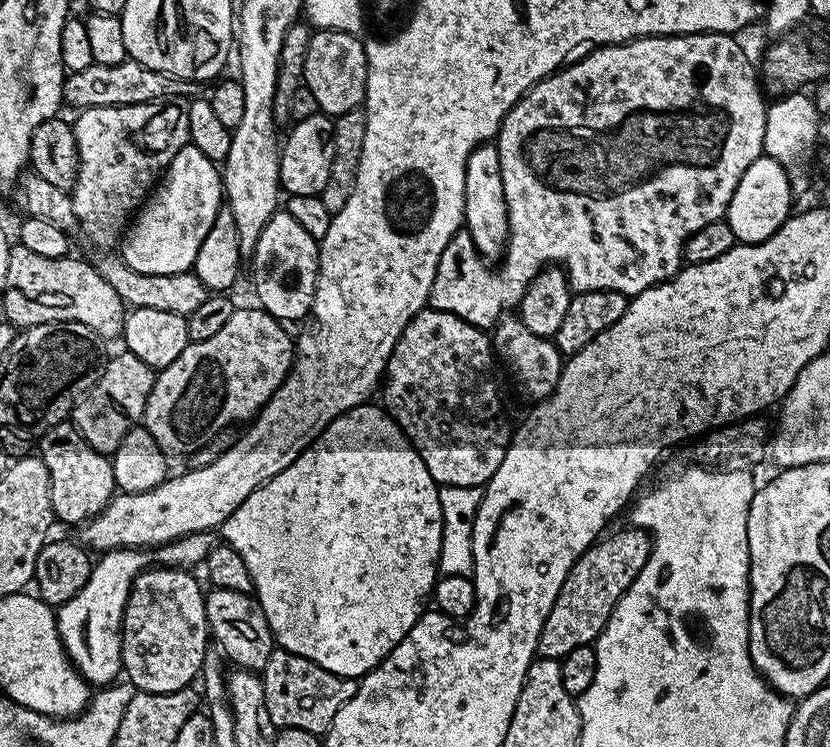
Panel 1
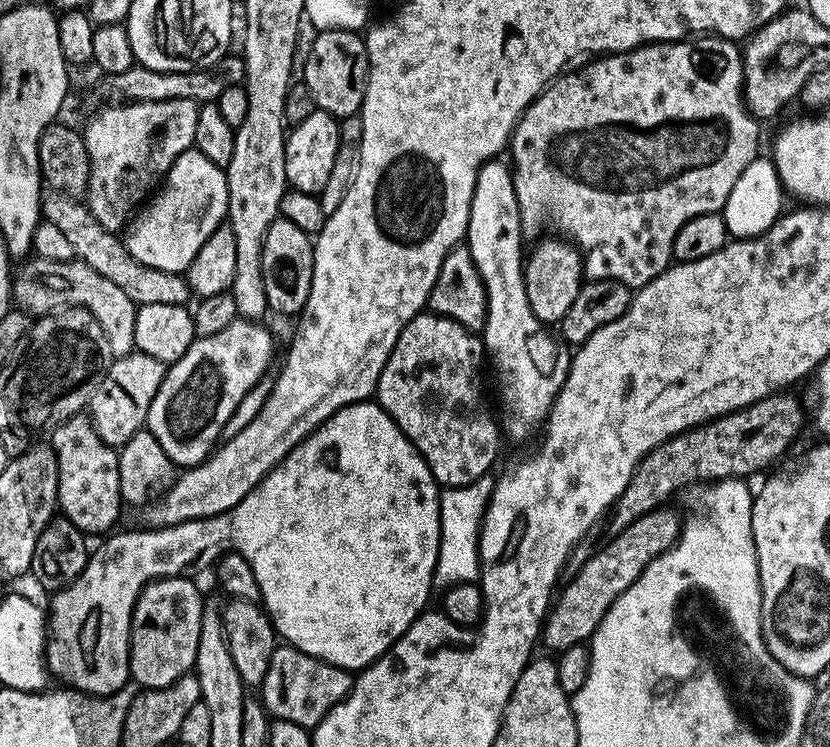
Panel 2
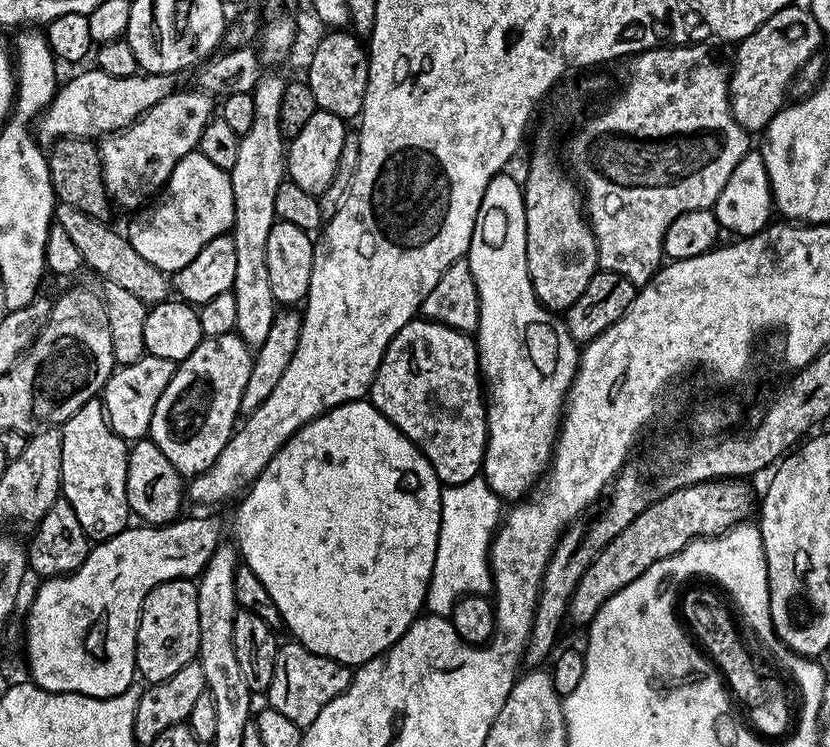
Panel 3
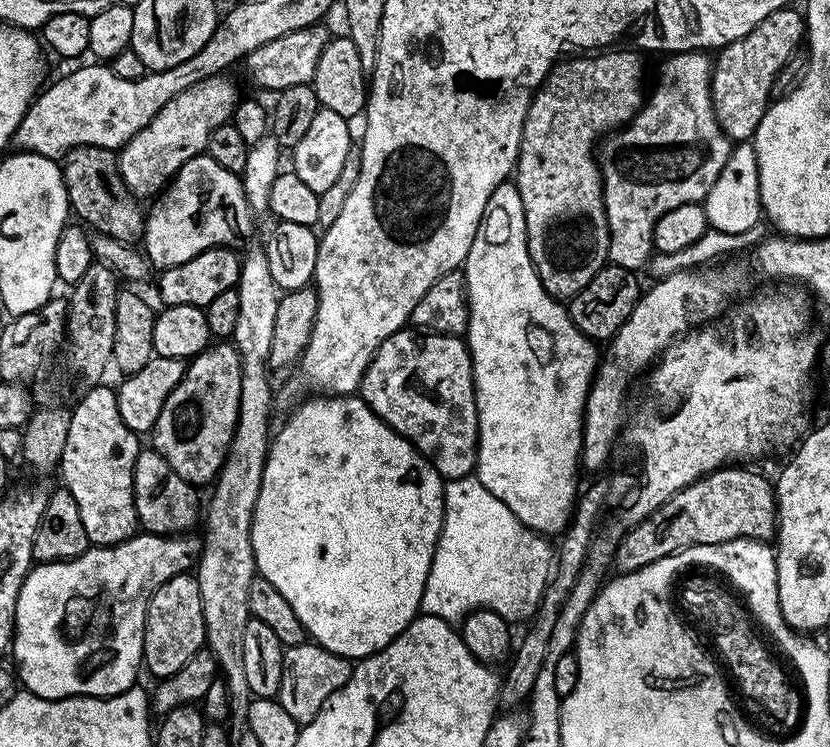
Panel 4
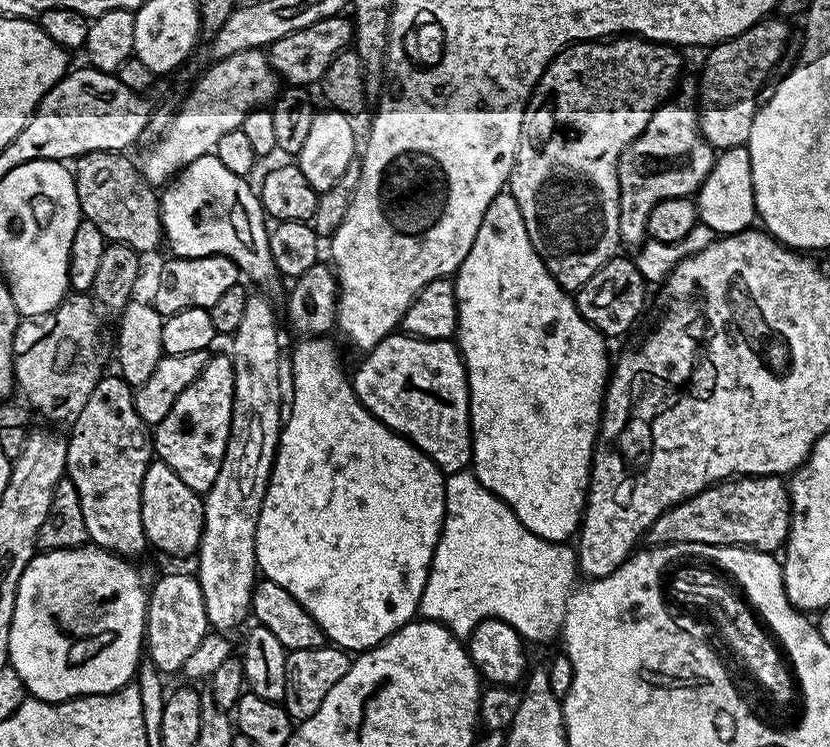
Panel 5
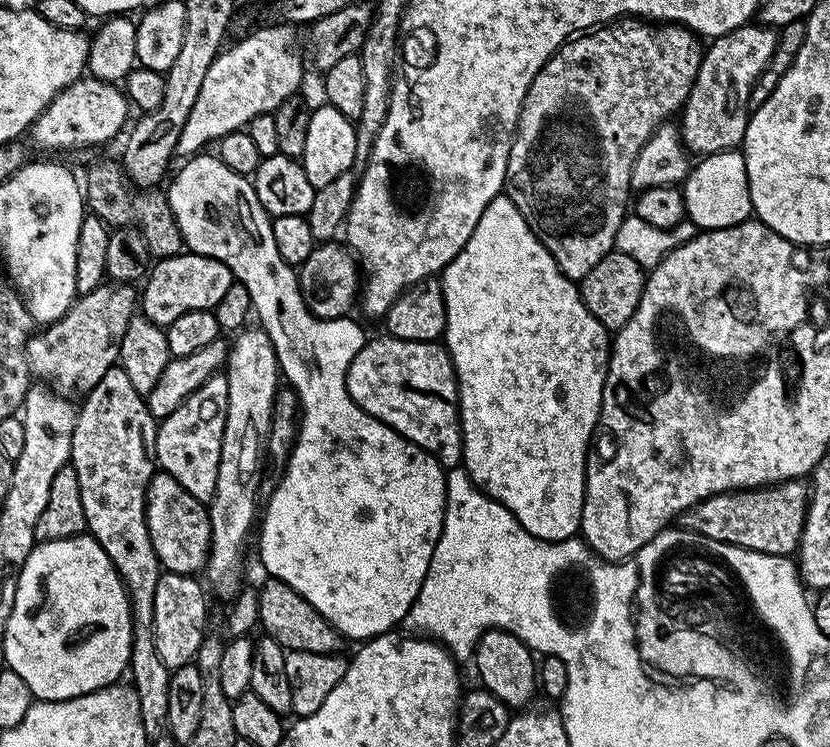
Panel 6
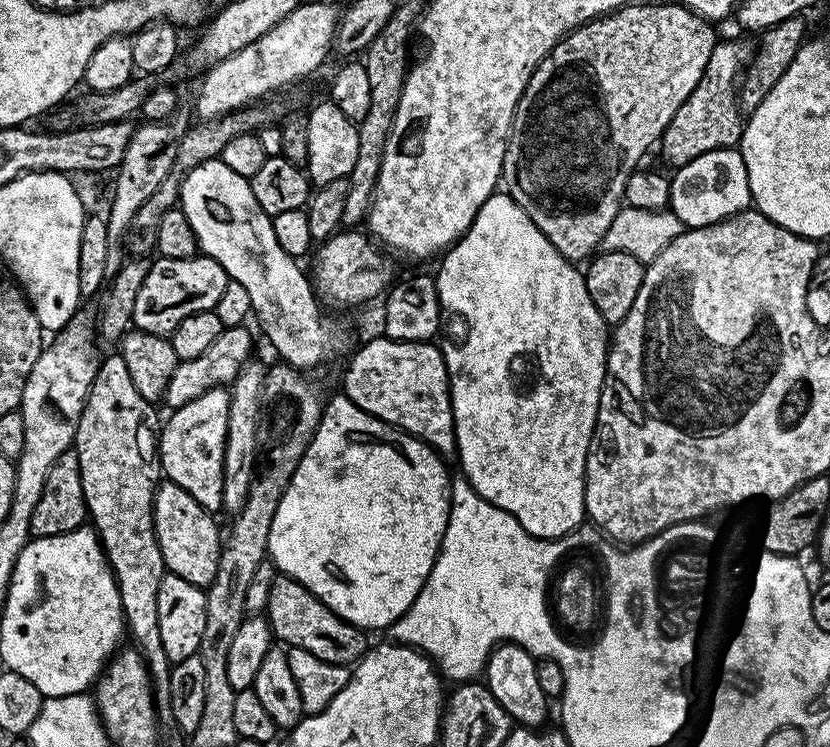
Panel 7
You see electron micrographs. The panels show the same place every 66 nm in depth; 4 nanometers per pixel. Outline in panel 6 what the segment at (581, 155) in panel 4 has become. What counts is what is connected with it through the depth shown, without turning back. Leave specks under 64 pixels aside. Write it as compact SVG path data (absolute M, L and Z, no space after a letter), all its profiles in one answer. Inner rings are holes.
M621 18L607 26L597 27L587 34L577 35L571 42L564 43L547 60L543 70L534 78L516 123L516 134L512 138L512 149L506 166L504 188L506 195L514 202L514 206L518 206L522 218L526 218L532 233L539 238L546 250L552 252L556 268L562 270L562 274L566 274L566 278L577 282L584 280L586 274L590 274L590 270L594 270L594 266L598 266L598 262L602 262L604 255L615 249L618 226L624 221L626 215L624 207L627 206L628 208L630 204L628 192L630 193L632 188L632 167L636 161L636 156L642 150L646 141L651 138L652 133L661 124L672 118L675 112L677 115L683 109L684 103L688 101L694 78L700 69L701 55L701 41L695 32L685 28L683 24L645 22L639 18Z

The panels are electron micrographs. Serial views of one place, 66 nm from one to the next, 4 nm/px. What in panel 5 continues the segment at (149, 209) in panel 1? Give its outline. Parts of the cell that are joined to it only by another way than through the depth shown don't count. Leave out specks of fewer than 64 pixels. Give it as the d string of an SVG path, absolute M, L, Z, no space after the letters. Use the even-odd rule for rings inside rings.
M209 154L187 164L182 171L176 173L174 179L159 193L160 217L164 227L164 240L173 257L202 258L203 256L225 256L230 258L245 277L264 284L267 280L277 279L276 263L270 254L269 221L260 204L255 187L238 174L230 174L222 162L218 162L215 154Z

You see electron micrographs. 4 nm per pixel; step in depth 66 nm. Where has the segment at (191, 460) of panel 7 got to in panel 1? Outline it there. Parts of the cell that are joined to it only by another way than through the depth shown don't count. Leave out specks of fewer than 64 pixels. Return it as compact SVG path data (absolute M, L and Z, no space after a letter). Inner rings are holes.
M240 306L237 307L234 314L230 314L230 319L226 321L226 326L222 326L222 330L218 330L218 334L214 334L213 336L211 336L211 338L206 338L206 342L198 342L197 344L189 342L187 346L185 346L185 348L182 350L182 354L178 354L178 358L174 358L174 362L170 362L170 366L159 369L156 381L154 382L154 386L150 390L150 398L146 402L146 410L144 411L142 424L143 427L146 427L150 430L150 434L154 434L154 438L156 439L157 444L159 444L160 447L164 449L165 453L173 454L172 452L181 452L181 454L187 454L193 452L194 450L198 450L200 447L202 447L206 442L210 442L210 438L214 438L214 434L218 434L218 430L229 427L229 425L231 425L233 422L240 422L236 420L244 420L243 422L251 421L252 417L260 411L261 406L263 406L264 403L274 394L274 390L276 389L277 384L281 384L283 380L287 378L288 373L292 370L292 362L294 359L294 340L291 335L288 337L288 332L284 328L287 327L285 327L285 325L281 323L281 321L274 319L271 314L265 312L263 308L259 306L253 306L253 308L243 308L243 306Z

